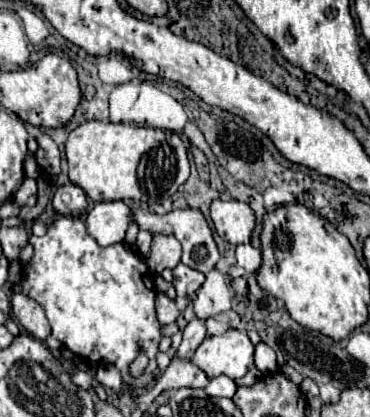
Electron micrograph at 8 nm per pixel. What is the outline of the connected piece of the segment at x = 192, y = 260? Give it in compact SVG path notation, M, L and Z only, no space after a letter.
M134 208L132 210L132 218L134 222L138 224L140 230L148 230L150 234L170 234L170 236L176 236L184 248L184 254L182 254L182 262L194 270L200 270L204 274L208 274L218 258L220 258L220 252L216 248L216 242L212 238L212 230L204 218L204 214L200 210L194 210L194 208L184 208L184 210L172 210L164 216L158 216L156 212L150 212L150 210L144 210L144 208Z

